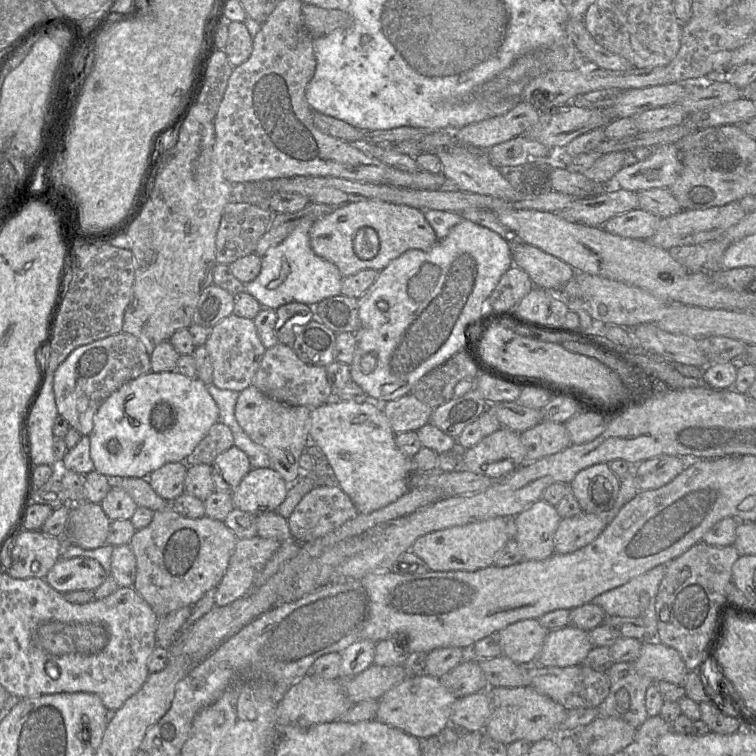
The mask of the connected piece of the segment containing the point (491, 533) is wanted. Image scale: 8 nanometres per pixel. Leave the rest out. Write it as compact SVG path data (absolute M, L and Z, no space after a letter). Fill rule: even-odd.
M496 517L429 533L418 538L410 551L423 560L430 571L474 572L492 566L495 555L510 538L510 519Z

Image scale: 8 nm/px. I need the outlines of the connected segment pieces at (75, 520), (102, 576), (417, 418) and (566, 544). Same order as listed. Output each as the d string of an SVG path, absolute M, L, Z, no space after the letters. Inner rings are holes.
M87 500L74 504L70 509L66 542L85 550L95 550L107 544L111 520L101 504Z
M60 558L45 580L57 592L95 591L108 578L99 562L91 558Z
M410 393L380 405L396 434L417 431L429 423L433 412L429 405Z
M580 513L570 518L561 518L554 534L557 554L572 553L595 540L606 527L604 513Z

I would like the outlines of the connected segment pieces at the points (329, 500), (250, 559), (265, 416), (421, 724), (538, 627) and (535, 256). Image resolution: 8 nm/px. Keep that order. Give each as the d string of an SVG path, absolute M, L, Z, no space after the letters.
M336 484L316 487L305 495L288 519L292 538L300 545L313 542L337 530L359 515L350 497Z
M255 536L238 540L228 569L214 591L215 606L224 607L246 596L255 588L255 580L276 554L281 542Z
M253 385L242 390L236 402L235 416L240 427L252 441L265 449L270 459L270 468L278 472L289 485L302 476L299 461L311 443L311 410L307 406L294 406L275 400Z
M428 675L407 678L378 700L375 720L423 741L450 725L452 707L457 700L439 678Z
M526 619L498 632L502 655L519 665L536 662L548 634L538 619Z
M520 240L511 245L511 253L514 265L529 275L534 286L545 290L562 288L576 274L562 259Z

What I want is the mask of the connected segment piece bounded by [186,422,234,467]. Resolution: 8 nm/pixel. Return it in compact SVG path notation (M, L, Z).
M221 422L215 423L206 436L186 459L189 466L211 465L223 452L234 446L234 437L228 426Z

